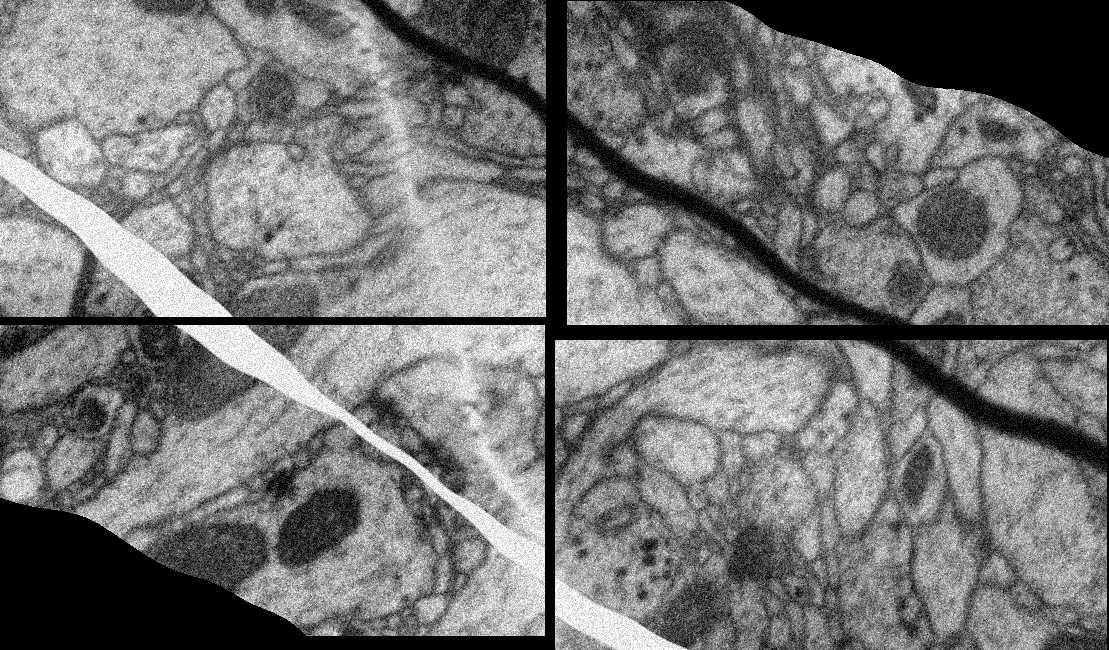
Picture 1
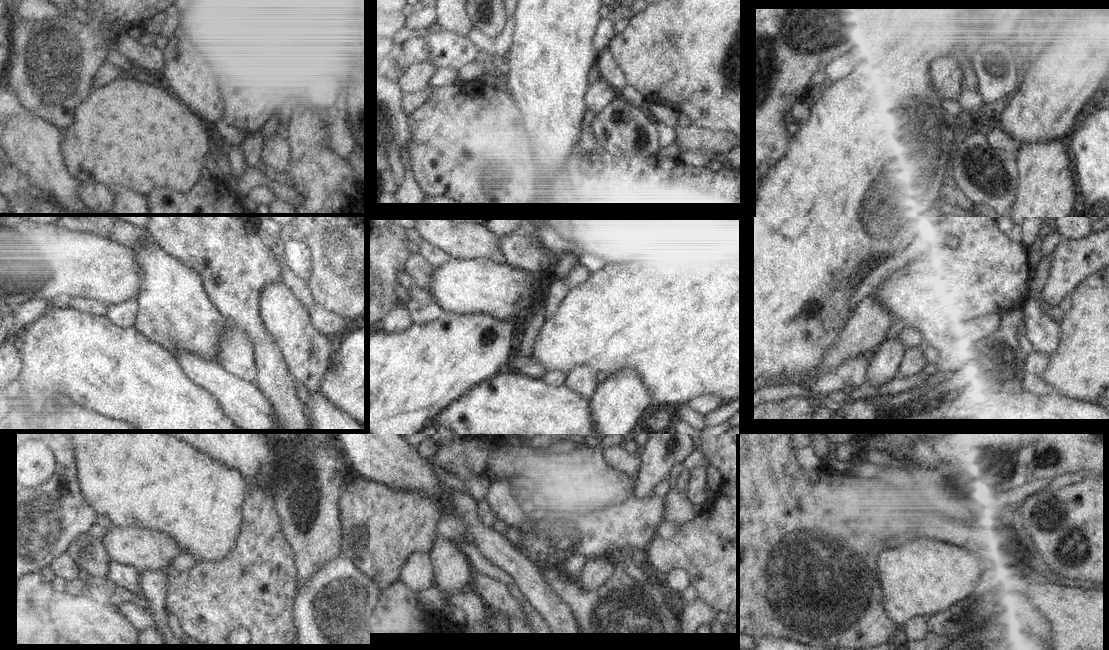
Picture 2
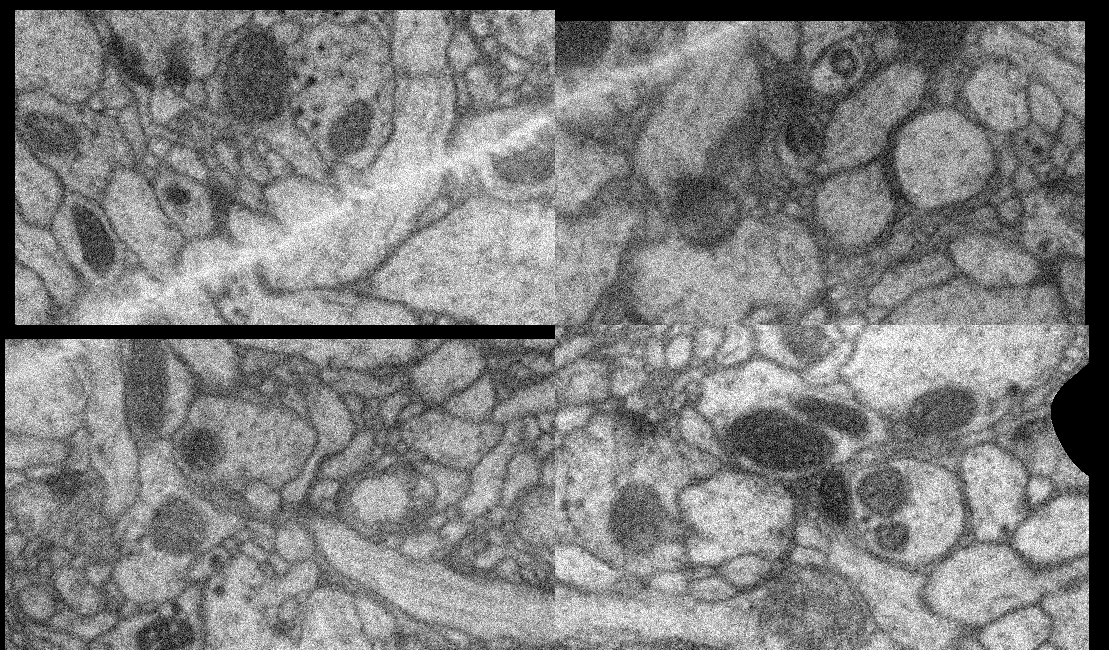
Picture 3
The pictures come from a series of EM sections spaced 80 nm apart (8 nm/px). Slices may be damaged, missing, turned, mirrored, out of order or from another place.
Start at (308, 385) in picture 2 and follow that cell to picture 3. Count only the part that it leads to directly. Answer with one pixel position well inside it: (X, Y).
(129, 200)

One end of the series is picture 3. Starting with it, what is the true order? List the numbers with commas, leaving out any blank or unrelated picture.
3, 1, 2

